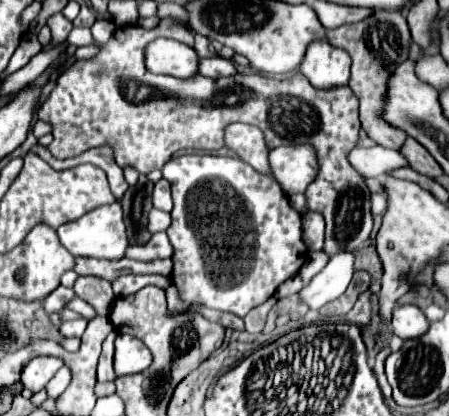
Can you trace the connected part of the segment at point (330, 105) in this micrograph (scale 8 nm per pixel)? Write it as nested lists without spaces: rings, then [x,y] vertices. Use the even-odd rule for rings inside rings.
[[[162,19],[154,29],[142,29],[140,25],[116,29],[110,41],[102,47],[100,55],[92,61],[74,61],[56,81],[56,87],[48,95],[48,99],[38,109],[38,119],[54,125],[54,141],[48,145],[50,153],[56,159],[68,159],[84,153],[86,149],[110,145],[114,151],[114,159],[120,167],[132,165],[138,173],[150,173],[154,169],[162,169],[164,163],[180,149],[222,149],[224,147],[224,129],[230,123],[248,123],[256,125],[264,133],[264,141],[268,149],[280,145],[296,145],[296,143],[312,143],[320,155],[320,175],[312,183],[310,191],[306,191],[306,211],[318,211],[326,221],[326,243],[324,253],[328,257],[352,251],[356,253],[362,243],[370,237],[372,231],[372,215],[370,215],[370,191],[364,183],[364,177],[358,171],[352,171],[346,161],[348,151],[358,141],[360,121],[358,121],[358,99],[352,95],[350,87],[332,87],[332,89],[316,89],[308,83],[308,79],[296,73],[290,79],[278,81],[258,73],[250,75],[234,75],[230,79],[208,79],[198,75],[198,81],[184,81],[176,77],[154,75],[144,67],[144,47],[158,39],[194,39],[192,33],[174,19]]]

